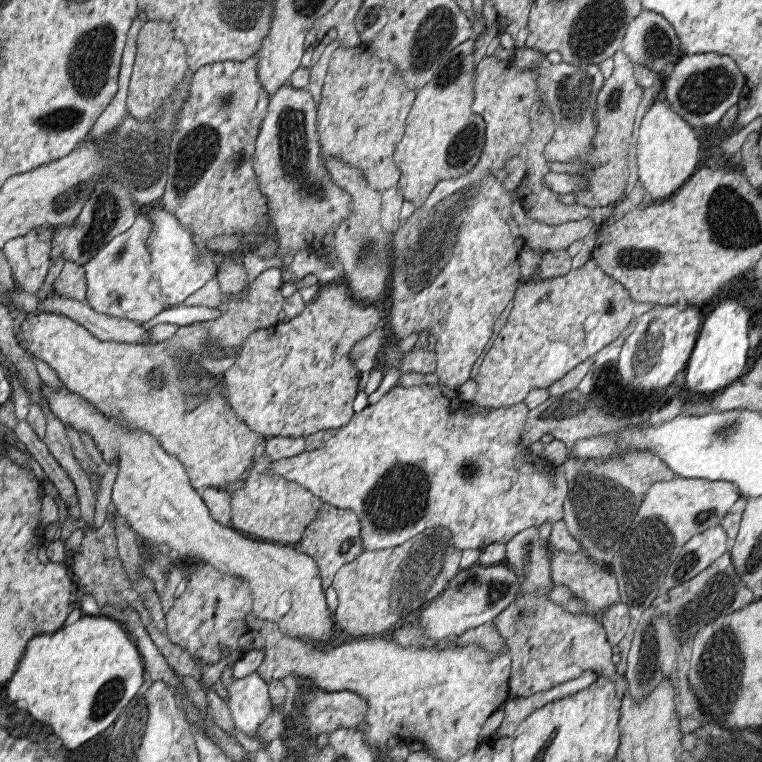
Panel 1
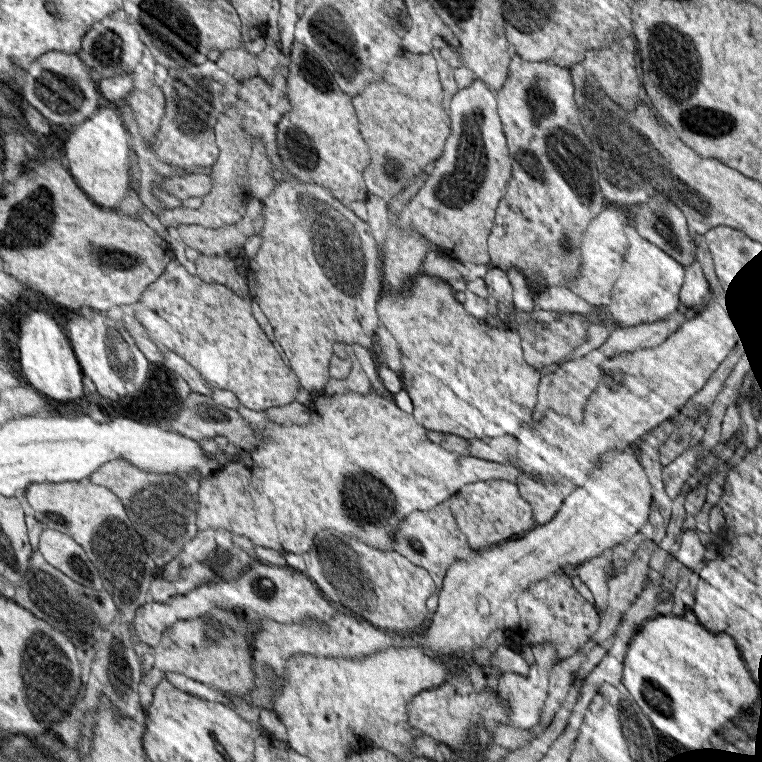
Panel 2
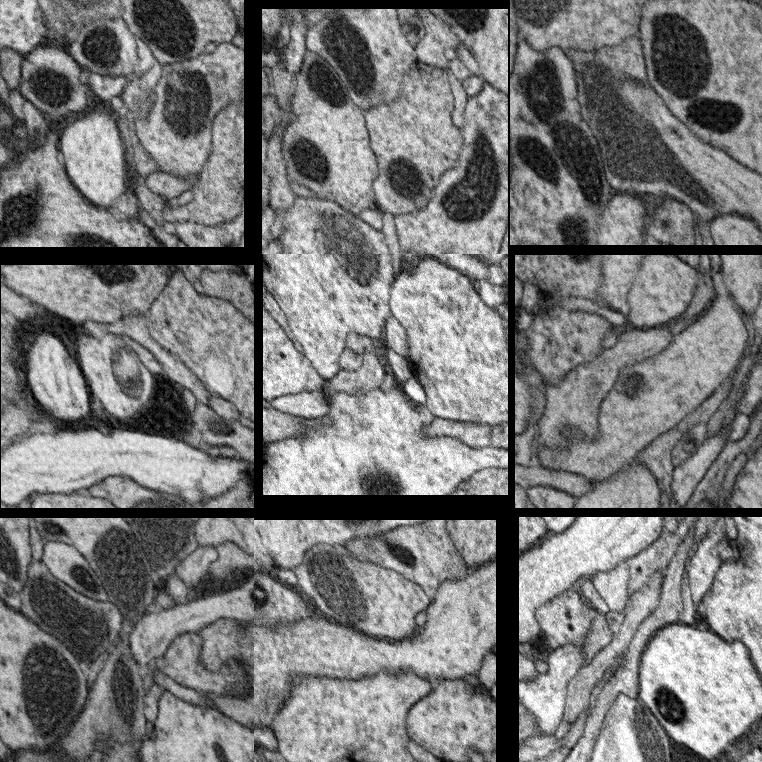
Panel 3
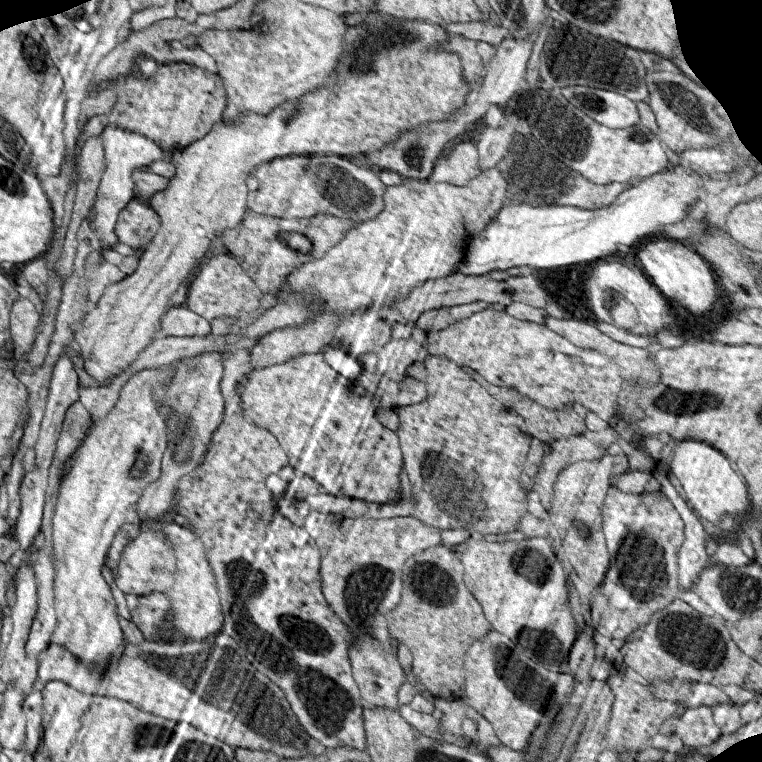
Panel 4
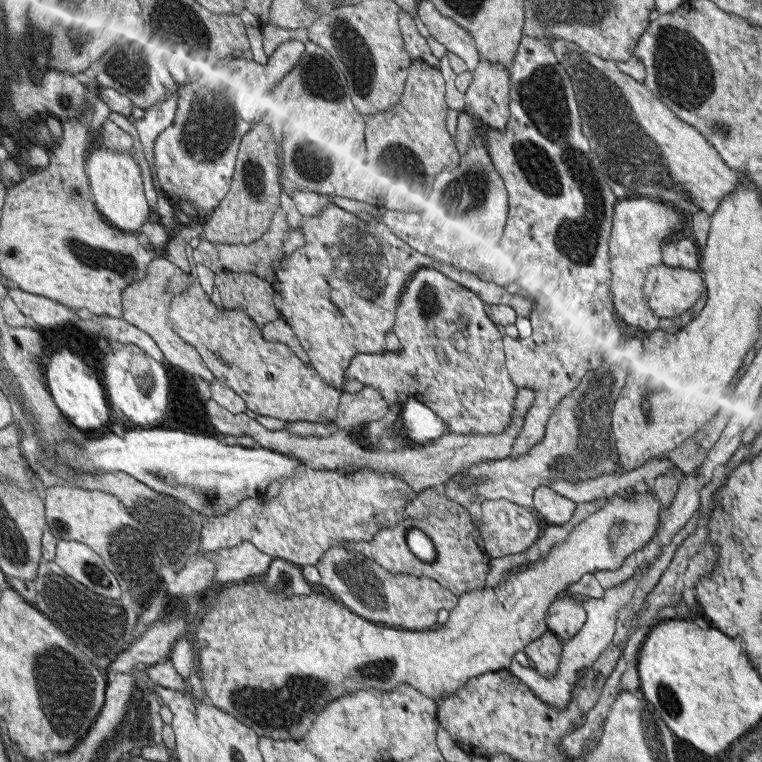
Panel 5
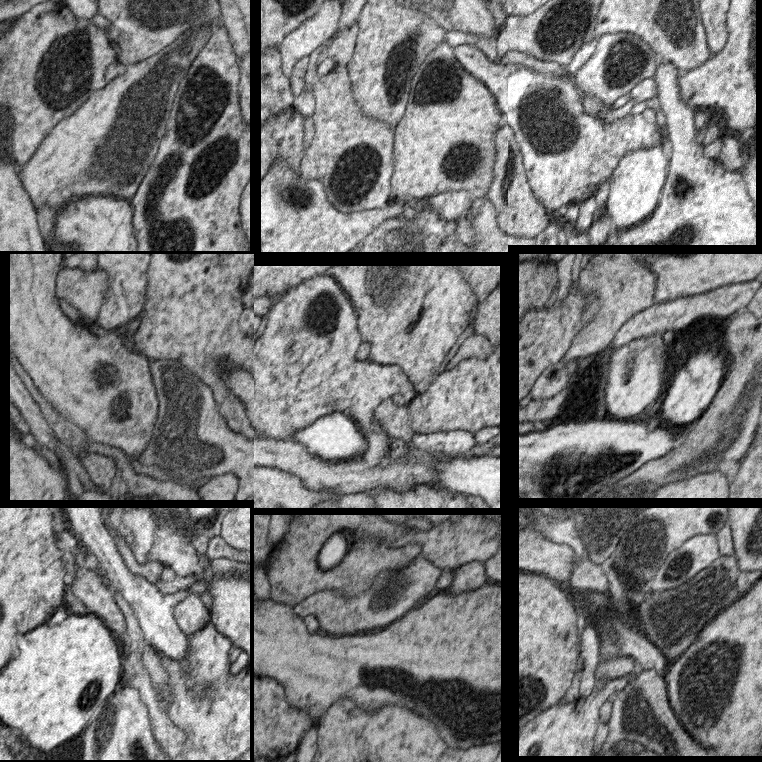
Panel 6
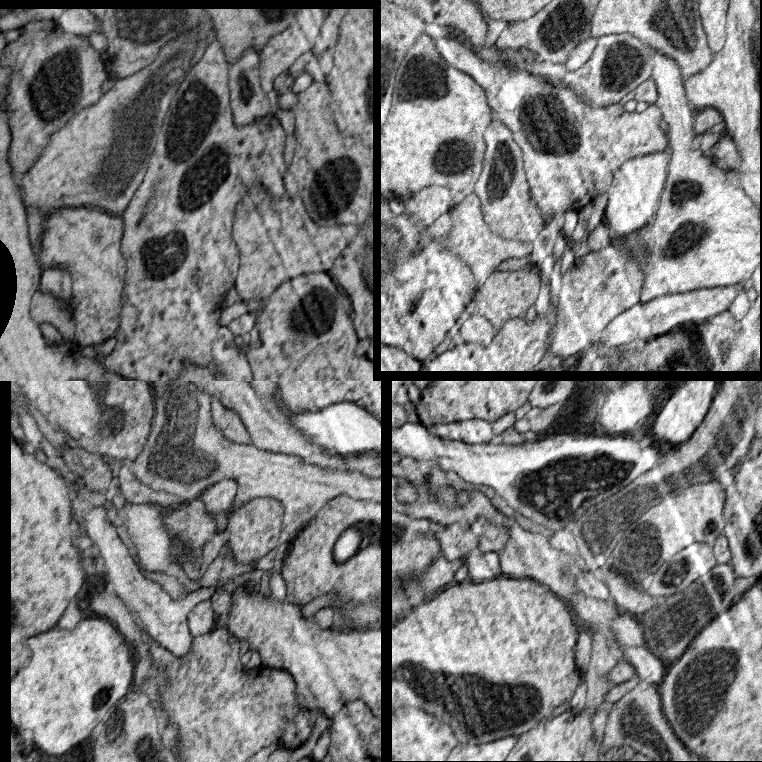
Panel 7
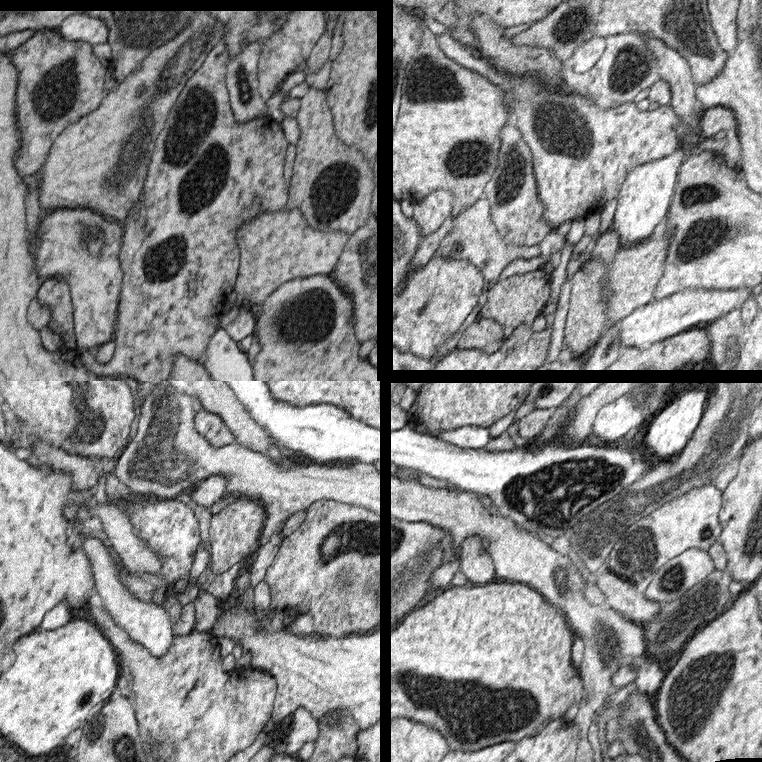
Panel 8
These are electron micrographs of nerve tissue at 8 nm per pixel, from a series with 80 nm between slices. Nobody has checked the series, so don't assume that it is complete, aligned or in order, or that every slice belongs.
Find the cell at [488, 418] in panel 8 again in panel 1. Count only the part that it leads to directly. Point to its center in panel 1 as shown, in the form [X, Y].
[552, 324]

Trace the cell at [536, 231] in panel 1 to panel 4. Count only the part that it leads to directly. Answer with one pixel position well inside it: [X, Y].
[563, 453]

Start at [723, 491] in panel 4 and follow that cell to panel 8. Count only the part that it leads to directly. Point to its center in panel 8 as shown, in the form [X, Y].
[641, 205]

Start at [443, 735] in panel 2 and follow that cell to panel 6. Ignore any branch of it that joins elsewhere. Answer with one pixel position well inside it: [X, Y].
[225, 714]

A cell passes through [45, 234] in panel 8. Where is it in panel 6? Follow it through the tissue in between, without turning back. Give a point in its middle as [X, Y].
[101, 228]

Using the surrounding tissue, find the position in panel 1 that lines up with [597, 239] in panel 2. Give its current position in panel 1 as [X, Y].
[164, 239]

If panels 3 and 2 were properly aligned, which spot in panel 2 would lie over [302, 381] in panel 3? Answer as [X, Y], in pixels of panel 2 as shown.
[294, 394]

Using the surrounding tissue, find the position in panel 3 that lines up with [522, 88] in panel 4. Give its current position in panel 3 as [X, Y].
[146, 616]

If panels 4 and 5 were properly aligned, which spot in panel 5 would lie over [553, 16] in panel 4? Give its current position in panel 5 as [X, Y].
[98, 667]

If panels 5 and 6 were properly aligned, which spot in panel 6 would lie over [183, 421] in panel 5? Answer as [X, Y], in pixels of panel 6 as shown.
[594, 407]

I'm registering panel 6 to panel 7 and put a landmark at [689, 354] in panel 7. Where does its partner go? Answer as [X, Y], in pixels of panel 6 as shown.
[703, 353]

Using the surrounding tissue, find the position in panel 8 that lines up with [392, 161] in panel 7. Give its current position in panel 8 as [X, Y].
[407, 160]

